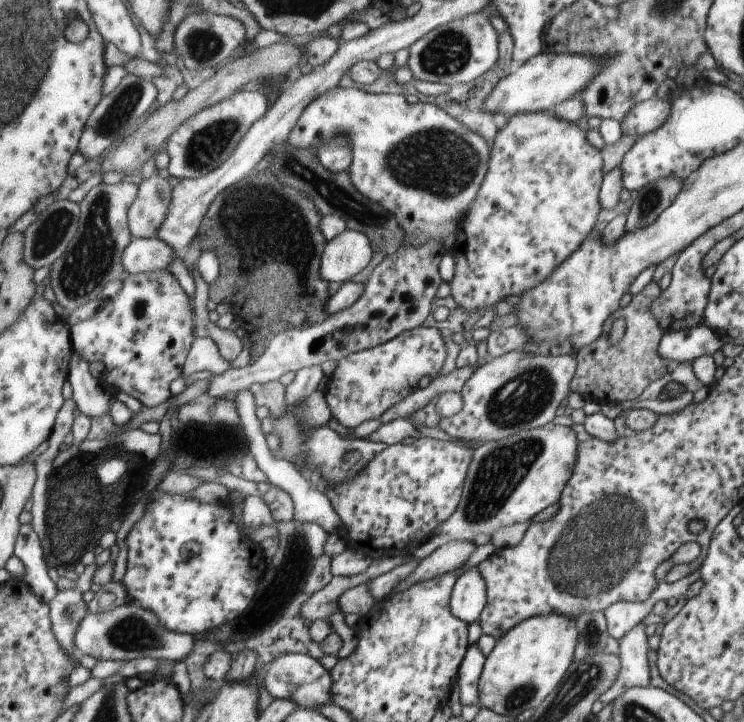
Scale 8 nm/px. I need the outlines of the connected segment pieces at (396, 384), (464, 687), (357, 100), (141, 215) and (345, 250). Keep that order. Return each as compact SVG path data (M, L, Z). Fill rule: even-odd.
M423 324L401 332L384 344L341 358L324 389L331 416L353 430L365 420L378 419L384 411L418 389L420 378L436 378L446 359L447 346L441 332Z
M478 643L467 648L464 660L461 662L456 684L460 687L460 701L462 706L480 706L479 680L485 656L478 647Z
M340 84L308 103L285 142L292 148L310 148L316 152L323 143L340 135L349 138L353 159L348 172L352 184L368 200L394 214L405 234L402 246L406 244L421 247L433 240L444 242L450 234L457 232L460 216L474 202L486 176L491 154L487 142L479 134L468 130L459 120L452 118L434 103L418 101L410 104L404 95L372 93Z
M159 173L143 178L135 201L127 212L127 223L132 237L151 239L168 214L173 188L170 180Z
M346 229L325 242L321 253L320 276L326 282L346 283L368 266L373 255L369 238L354 229Z

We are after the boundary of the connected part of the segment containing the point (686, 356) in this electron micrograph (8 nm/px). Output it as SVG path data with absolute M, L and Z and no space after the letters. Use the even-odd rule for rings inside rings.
M706 324L683 331L668 331L662 335L658 352L664 360L688 362L701 356L711 356L720 350L725 338Z

